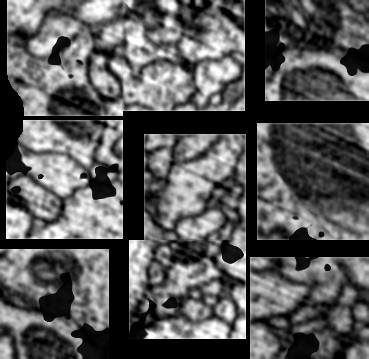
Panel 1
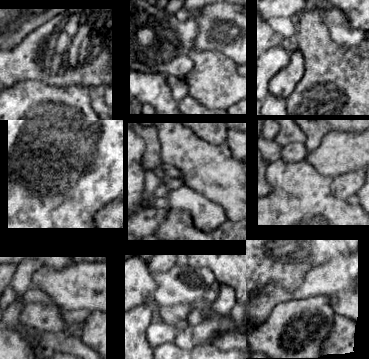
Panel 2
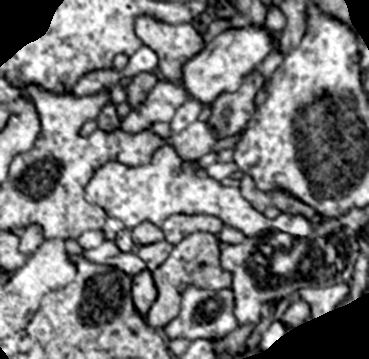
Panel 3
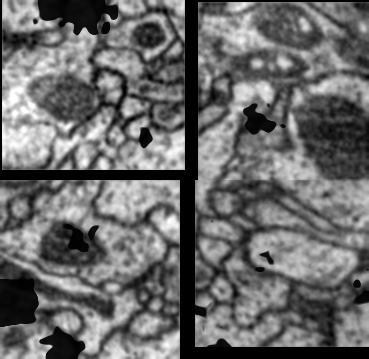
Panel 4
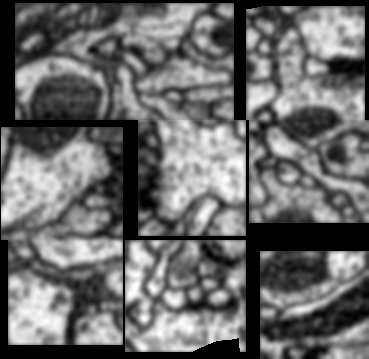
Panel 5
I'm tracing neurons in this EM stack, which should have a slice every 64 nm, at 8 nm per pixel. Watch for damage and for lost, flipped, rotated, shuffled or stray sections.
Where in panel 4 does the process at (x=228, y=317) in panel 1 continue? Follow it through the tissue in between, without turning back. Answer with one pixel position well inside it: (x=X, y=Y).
(x=222, y=289)

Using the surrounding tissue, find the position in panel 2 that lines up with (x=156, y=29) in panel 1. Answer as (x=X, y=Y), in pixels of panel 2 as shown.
(x=210, y=39)

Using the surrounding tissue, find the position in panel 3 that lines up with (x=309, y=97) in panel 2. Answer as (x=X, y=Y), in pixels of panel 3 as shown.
(x=115, y=301)

